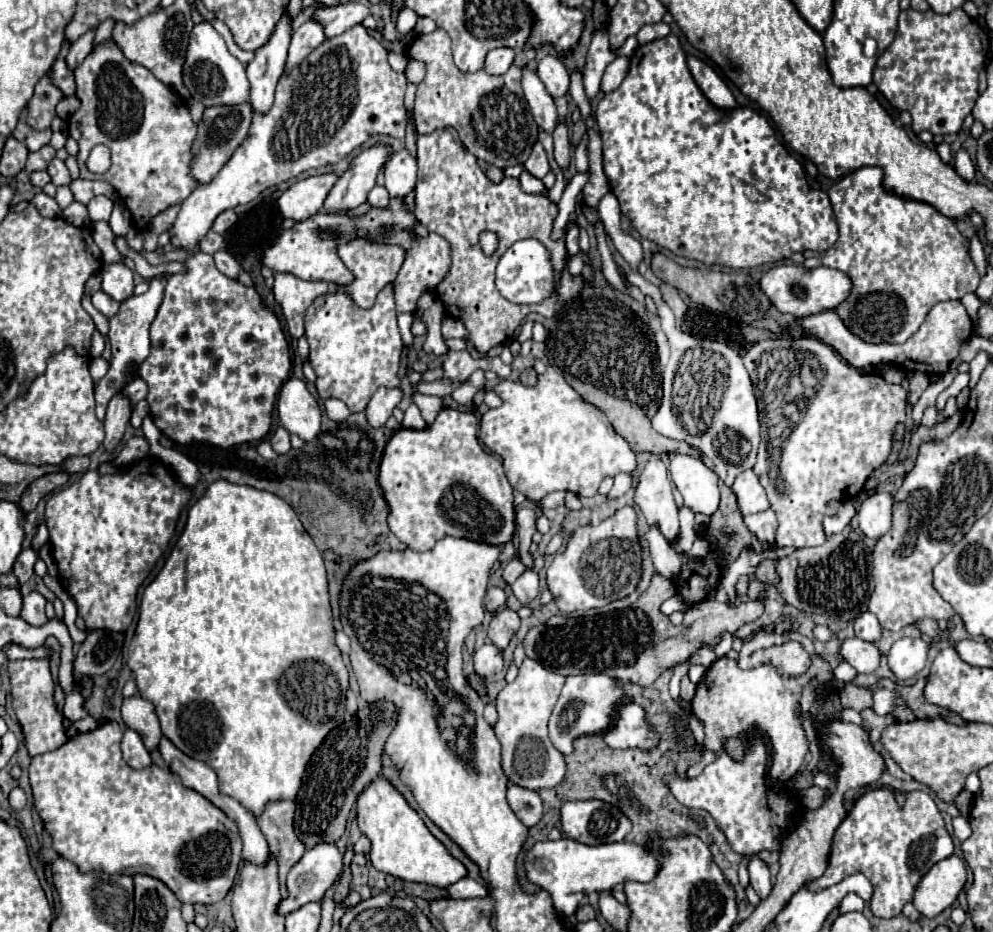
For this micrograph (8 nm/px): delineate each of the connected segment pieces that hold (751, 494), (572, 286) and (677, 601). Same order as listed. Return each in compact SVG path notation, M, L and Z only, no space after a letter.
M745 470L737 476L737 480L733 484L733 492L737 496L741 514L757 514L757 512L765 512L769 508L765 490L759 484L759 478L755 476L753 470Z
M565 268L563 276L561 276L561 286L559 286L559 298L561 298L561 302L565 302L569 298L575 298L581 292L581 288L583 288L583 278L581 276L579 278L569 276L569 272Z
M676 594L673 597L667 599L660 607L660 611L669 616L675 611L687 611L688 606L684 604L684 602L680 599L680 597Z

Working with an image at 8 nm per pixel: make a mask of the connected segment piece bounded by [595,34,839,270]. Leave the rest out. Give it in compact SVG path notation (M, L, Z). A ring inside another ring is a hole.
M669 34L665 38L653 40L649 44L643 44L643 46L639 46L633 52L631 68L629 68L625 80L621 82L621 86L617 90L613 90L613 92L603 96L603 100L597 106L595 120L597 120L597 126L599 126L601 140L603 140L603 168L605 168L605 174L609 178L609 186L611 186L613 194L619 198L621 212L631 220L633 228L641 234L641 238L647 238L647 240L655 242L657 246L675 252L677 256L695 258L695 260L699 260L699 262L703 262L707 266L709 264L721 264L721 266L729 266L729 268L739 268L741 270L741 268L753 268L753 266L761 266L761 264L771 264L771 262L789 258L795 252L805 252L805 250L813 250L815 254L823 254L839 238L837 220L835 220L829 196L825 192L821 192L821 190L809 188L801 164L777 140L775 128L769 124L769 120L765 116L761 116L759 112L751 110L751 108L717 110L715 106L711 106L711 102L703 96L703 92L695 84L695 80L693 80L693 76L689 72L689 66L687 66L685 52L683 52L683 48L681 48L681 44L679 44L675 34ZM743 186L755 188L761 196L765 196L765 200L751 202L747 198Z

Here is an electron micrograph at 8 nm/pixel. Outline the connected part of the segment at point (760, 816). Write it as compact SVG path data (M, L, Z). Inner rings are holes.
M751 734L741 760L733 760L727 752L721 752L719 758L707 765L697 777L681 778L679 774L665 774L663 782L683 806L707 810L737 854L759 854L761 850L779 852L781 838L793 826L791 816L799 804L789 796L771 792L767 786L767 768L767 742L759 734Z

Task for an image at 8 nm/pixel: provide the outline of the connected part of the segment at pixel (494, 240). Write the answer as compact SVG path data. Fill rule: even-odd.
M485 230L485 232L479 234L479 244L481 244L483 254L489 256L489 254L493 254L493 252L497 250L497 246L499 246L499 238L497 238L497 234Z

